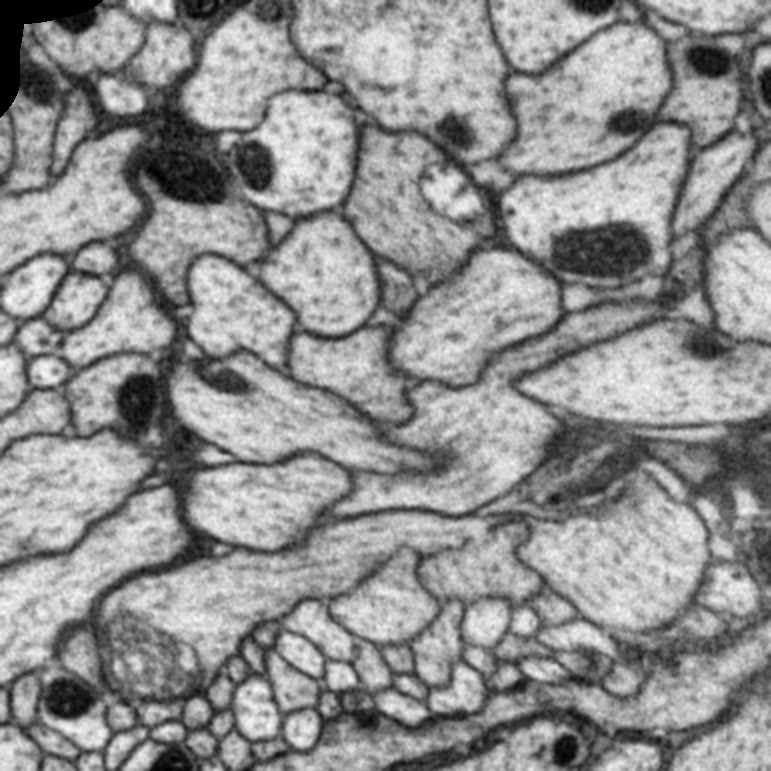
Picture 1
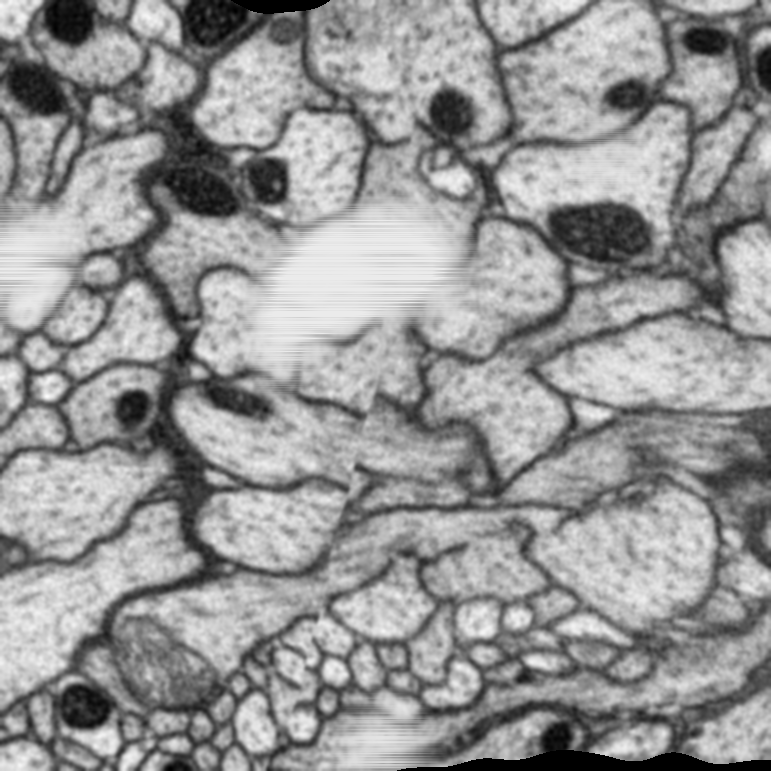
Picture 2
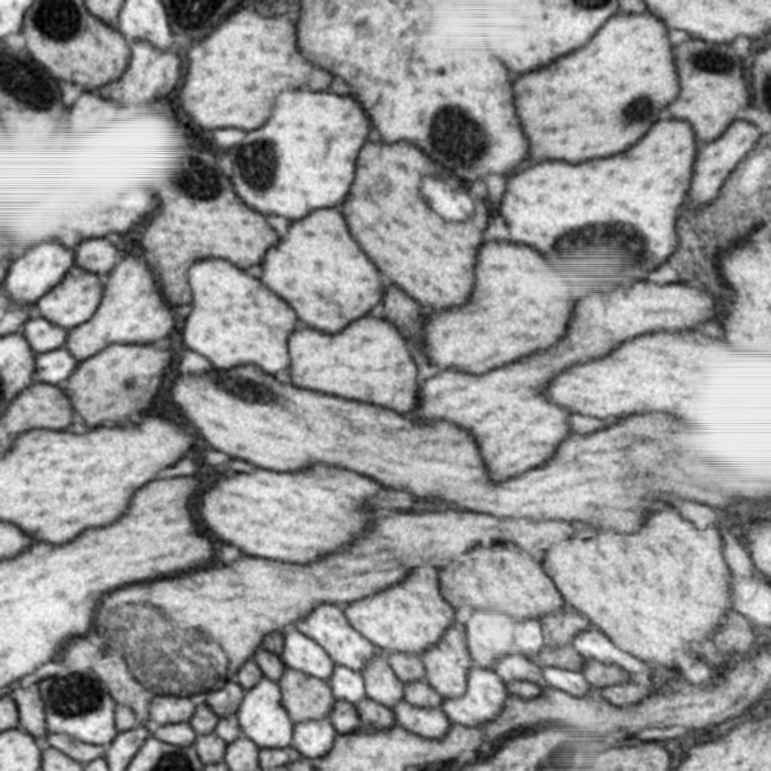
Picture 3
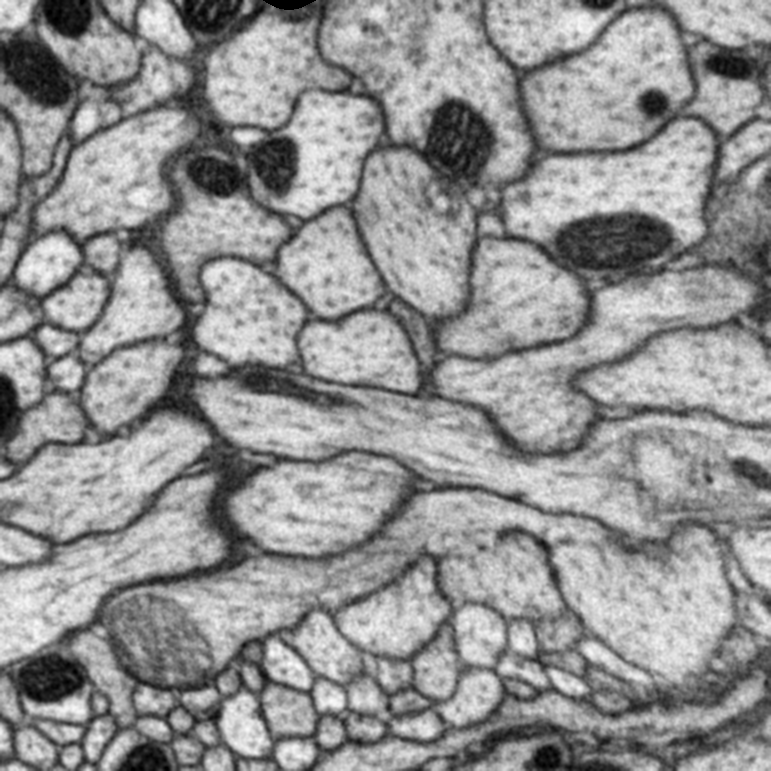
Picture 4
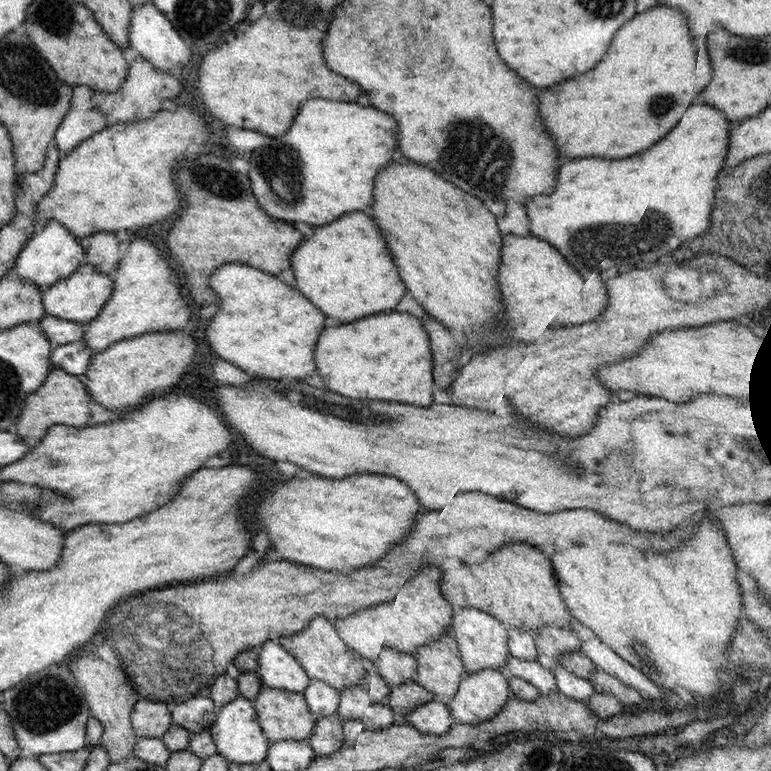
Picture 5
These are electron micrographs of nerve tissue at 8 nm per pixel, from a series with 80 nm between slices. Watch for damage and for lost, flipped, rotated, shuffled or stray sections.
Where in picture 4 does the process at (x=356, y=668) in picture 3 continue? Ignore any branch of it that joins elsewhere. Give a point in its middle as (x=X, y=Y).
(x=328, y=654)

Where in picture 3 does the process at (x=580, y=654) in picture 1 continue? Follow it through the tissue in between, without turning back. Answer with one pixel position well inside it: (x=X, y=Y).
(x=602, y=676)

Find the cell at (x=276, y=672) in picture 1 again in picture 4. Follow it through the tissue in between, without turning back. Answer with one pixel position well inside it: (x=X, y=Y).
(x=290, y=713)

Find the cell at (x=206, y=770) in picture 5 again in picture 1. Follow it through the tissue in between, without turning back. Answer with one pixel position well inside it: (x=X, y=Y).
(x=236, y=752)

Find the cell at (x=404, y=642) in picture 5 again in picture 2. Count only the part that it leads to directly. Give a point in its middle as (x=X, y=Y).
(x=392, y=608)

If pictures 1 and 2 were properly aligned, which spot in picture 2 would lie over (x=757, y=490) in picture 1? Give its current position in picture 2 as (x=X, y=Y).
(x=760, y=473)

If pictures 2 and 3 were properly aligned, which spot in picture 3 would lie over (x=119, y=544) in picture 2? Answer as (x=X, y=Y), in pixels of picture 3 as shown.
(x=110, y=530)

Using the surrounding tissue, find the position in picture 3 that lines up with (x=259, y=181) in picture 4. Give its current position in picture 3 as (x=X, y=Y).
(x=246, y=181)

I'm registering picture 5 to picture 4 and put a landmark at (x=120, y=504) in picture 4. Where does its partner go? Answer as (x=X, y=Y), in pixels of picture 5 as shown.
(x=126, y=494)

